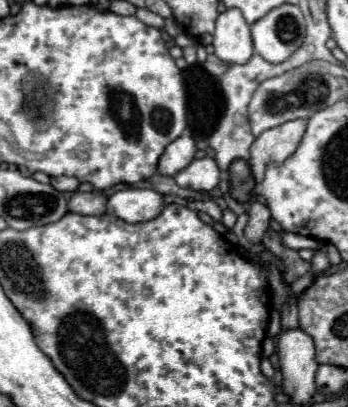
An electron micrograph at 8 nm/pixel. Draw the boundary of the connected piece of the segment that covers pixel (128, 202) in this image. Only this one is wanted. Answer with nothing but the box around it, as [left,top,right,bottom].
[107,188,165,224]

